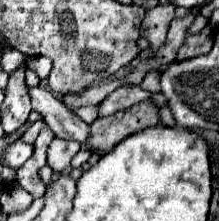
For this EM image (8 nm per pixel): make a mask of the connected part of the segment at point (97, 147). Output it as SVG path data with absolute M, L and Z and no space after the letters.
M143 101L117 115L93 121L89 139L85 141L85 149L91 153L97 153L97 155L109 153L127 135L137 133L151 125L159 125L157 111L159 109L153 101Z

